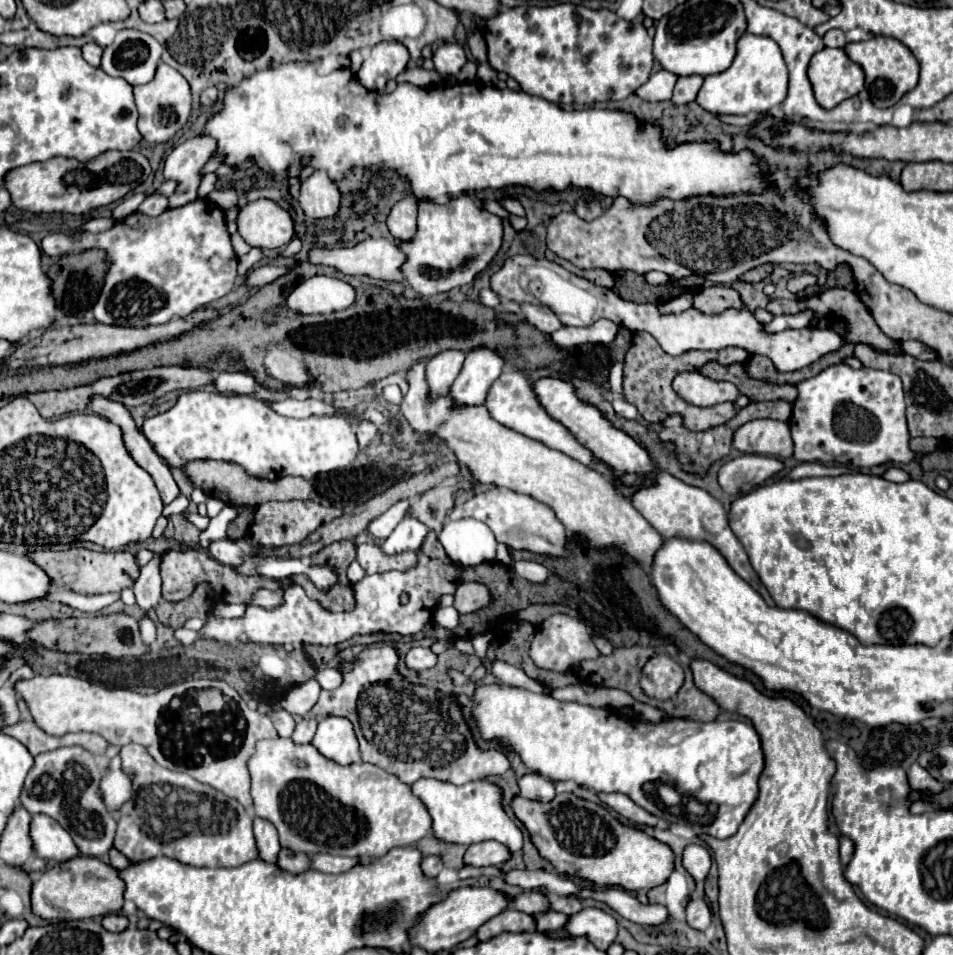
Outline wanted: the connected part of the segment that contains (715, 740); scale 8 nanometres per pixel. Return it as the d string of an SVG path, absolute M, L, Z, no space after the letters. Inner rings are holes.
M484 684L480 686L476 692L474 692L474 700L478 702L476 706L476 722L478 722L478 728L480 728L480 734L482 738L486 740L492 740L492 738L498 738L502 740L506 746L510 746L514 752L518 752L522 756L522 762L532 770L532 772L538 772L550 780L574 780L576 784L580 786L586 786L590 790L596 790L596 792L622 792L626 796L630 796L638 806L646 808L648 812L660 816L662 820L666 822L672 822L672 824L686 824L686 826L692 826L696 834L708 834L708 836L714 836L714 838L728 838L732 836L740 822L744 820L746 812L750 810L750 806L754 804L756 796L758 796L758 776L762 772L762 766L764 766L764 756L762 756L762 748L760 748L760 738L756 740L756 730L752 728L752 724L746 724L746 722L740 722L740 720L712 720L712 722L694 722L694 720L684 720L684 718L672 718L672 720L662 720L662 722L646 722L646 720L626 720L624 716L618 716L614 712L610 712L608 708L592 708L592 706L584 706L584 704L576 704L576 702L558 702L554 700L552 696L548 694L534 694L534 692L528 692L528 690L522 690L522 688L514 688L514 686L496 686L496 684ZM654 782L662 782L662 784L670 784L674 786L680 796L686 796L686 798L692 798L700 804L710 804L706 806L706 814L686 814L686 810L678 810L678 816L672 814L668 810L666 804L658 802L656 798L652 798L652 784Z

